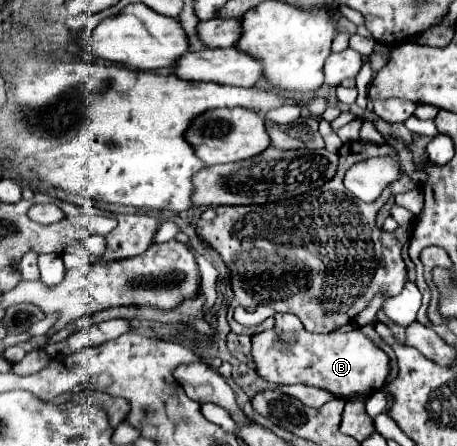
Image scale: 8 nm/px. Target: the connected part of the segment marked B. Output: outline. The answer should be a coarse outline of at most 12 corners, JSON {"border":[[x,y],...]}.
{"border":[[276,313],[252,335],[258,377],[342,399],[386,385],[390,357],[364,333],[302,329]]}

